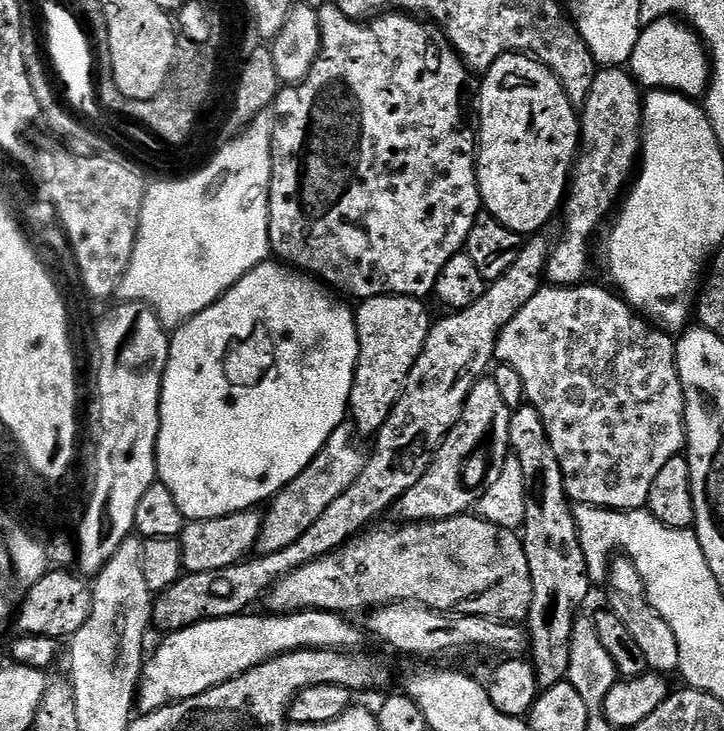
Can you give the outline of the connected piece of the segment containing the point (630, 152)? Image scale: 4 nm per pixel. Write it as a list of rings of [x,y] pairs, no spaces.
[[[601,67],[594,78],[594,86],[590,86],[590,94],[582,105],[579,118],[580,146],[562,205],[564,233],[560,241],[557,239],[553,243],[552,253],[548,255],[546,280],[552,286],[579,286],[585,283],[588,243],[599,230],[600,223],[613,215],[637,171],[640,134],[644,126],[641,85],[636,83],[631,71],[623,67]]]

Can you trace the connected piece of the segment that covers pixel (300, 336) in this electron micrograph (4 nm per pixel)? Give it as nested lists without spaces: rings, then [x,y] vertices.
[[[265,262],[250,270],[229,292],[223,292],[206,310],[171,333],[168,341],[168,365],[160,391],[160,433],[156,439],[156,474],[159,483],[174,494],[178,510],[182,510],[185,521],[222,518],[235,512],[255,509],[273,496],[284,491],[285,486],[294,482],[312,459],[326,446],[336,428],[345,423],[349,415],[348,399],[356,377],[356,363],[360,347],[356,333],[356,313],[343,304],[335,291],[329,290],[317,277],[299,271],[283,262]]]

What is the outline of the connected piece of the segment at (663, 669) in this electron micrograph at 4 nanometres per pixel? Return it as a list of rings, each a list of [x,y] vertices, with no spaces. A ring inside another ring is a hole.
[[[616,558],[611,561],[608,570],[608,600],[610,610],[626,622],[626,630],[630,630],[642,649],[642,658],[645,665],[651,671],[661,674],[672,674],[679,669],[680,655],[678,654],[678,638],[674,638],[674,630],[666,626],[666,618],[654,610],[654,606],[648,601],[648,595],[644,592],[644,584],[640,580],[638,570],[633,566],[631,560],[627,558]]]

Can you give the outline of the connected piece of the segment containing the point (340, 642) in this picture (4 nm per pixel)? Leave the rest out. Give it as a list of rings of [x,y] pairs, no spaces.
[[[305,610],[287,614],[241,614],[225,620],[203,620],[189,628],[167,633],[156,653],[147,657],[140,674],[138,708],[141,713],[157,712],[178,700],[194,698],[214,686],[283,652],[297,652],[303,648],[334,648],[356,650],[361,647],[360,632],[347,624],[343,615],[335,612]]]

